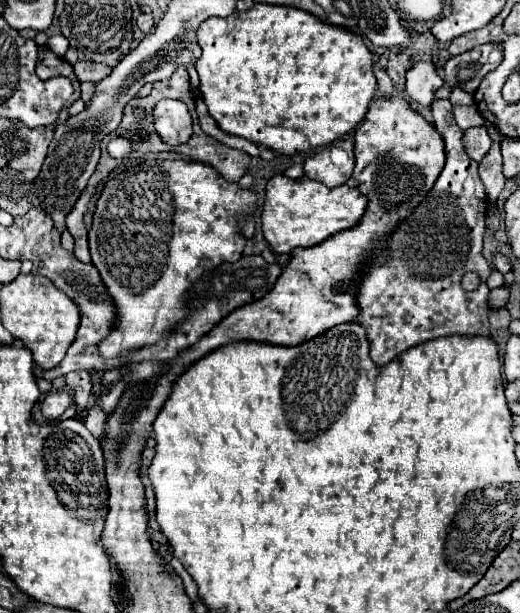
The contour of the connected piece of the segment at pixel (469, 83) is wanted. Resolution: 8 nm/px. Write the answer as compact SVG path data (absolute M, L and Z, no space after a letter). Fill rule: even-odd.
M481 45L463 55L451 57L443 67L445 81L467 93L475 93L483 77L499 65L489 61L491 51L493 51L493 45Z

